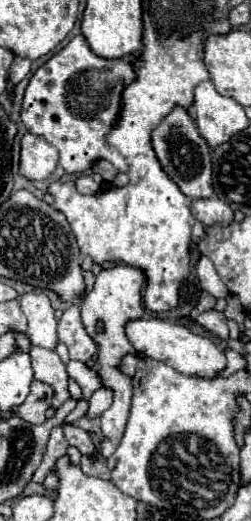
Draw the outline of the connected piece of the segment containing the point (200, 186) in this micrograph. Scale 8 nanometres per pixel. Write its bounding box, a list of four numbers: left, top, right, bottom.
[152,106,212,198]

